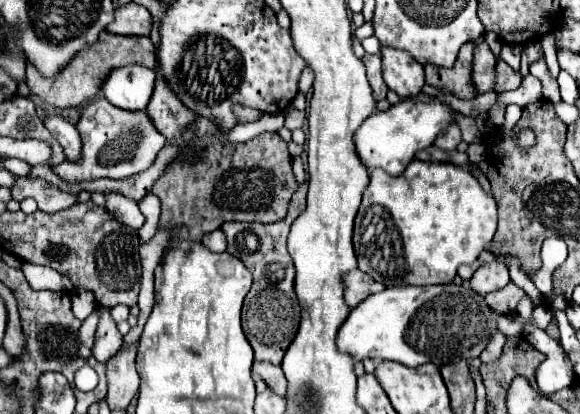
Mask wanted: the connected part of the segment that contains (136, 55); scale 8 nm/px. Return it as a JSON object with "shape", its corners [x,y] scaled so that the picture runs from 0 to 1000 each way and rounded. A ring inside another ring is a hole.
{"shape":[[[176,75],[169,104],[155,109],[152,118],[141,118],[107,167],[107,176],[103,176],[103,186],[97,186],[97,196],[72,191],[69,176],[62,176],[62,167],[55,167],[55,157],[48,157],[45,200],[48,200],[55,229],[66,229],[76,249],[83,249],[97,263],[138,258],[141,249],[159,244],[172,225],[172,210],[179,205],[179,196],[183,196],[183,186],[190,181],[193,167],[228,157],[228,152],[266,162],[266,114],[262,114],[259,89],[217,89],[217,85],[197,85],[197,80]]]}

